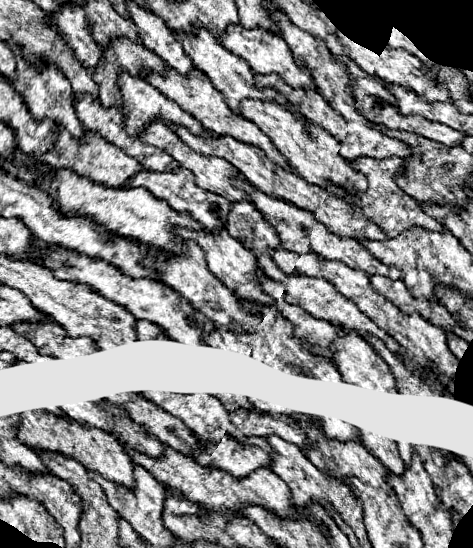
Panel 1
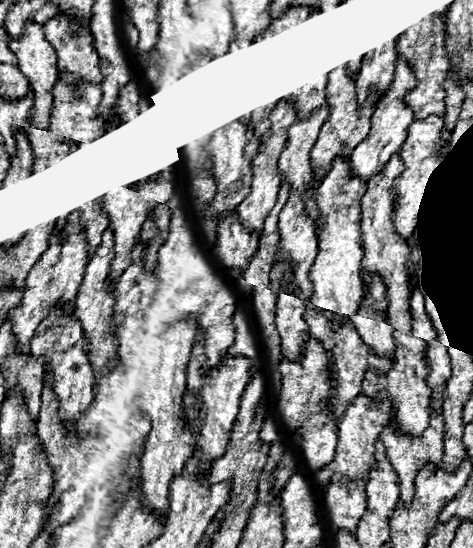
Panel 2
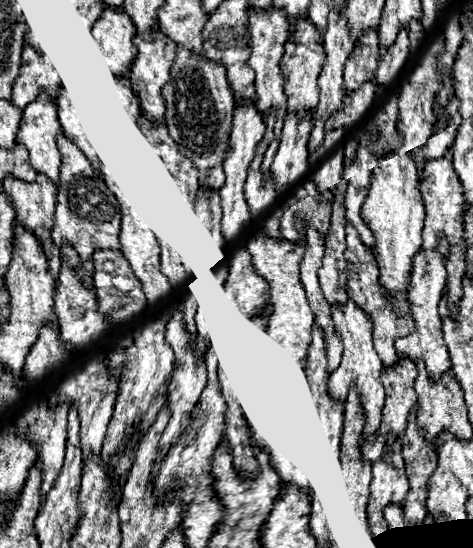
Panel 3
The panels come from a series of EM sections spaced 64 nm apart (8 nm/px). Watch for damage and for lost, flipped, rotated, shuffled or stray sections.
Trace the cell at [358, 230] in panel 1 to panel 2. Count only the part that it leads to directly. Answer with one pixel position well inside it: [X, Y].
[293, 330]

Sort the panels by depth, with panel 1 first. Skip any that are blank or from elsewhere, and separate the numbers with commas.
1, 2, 3

